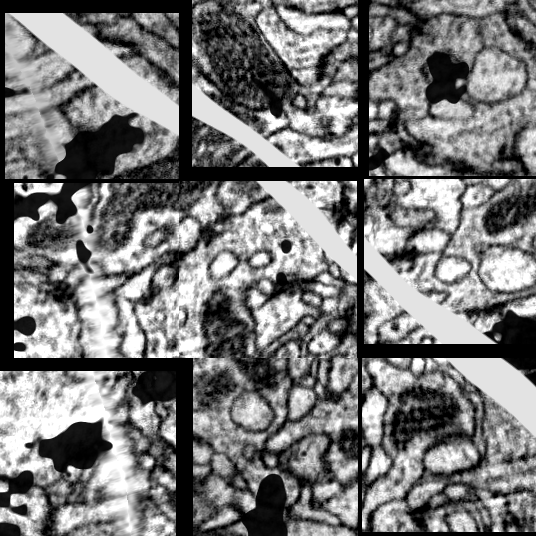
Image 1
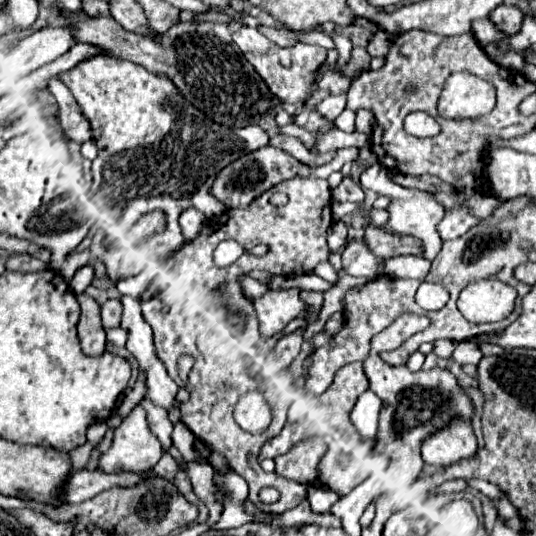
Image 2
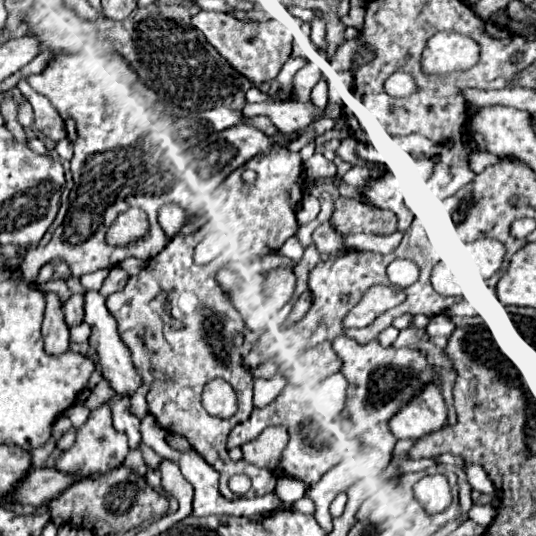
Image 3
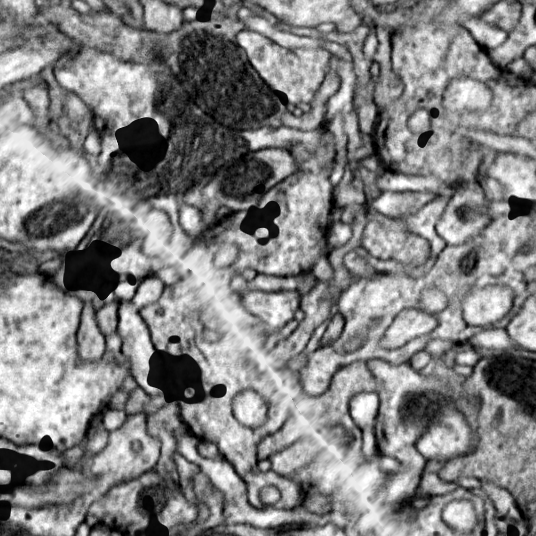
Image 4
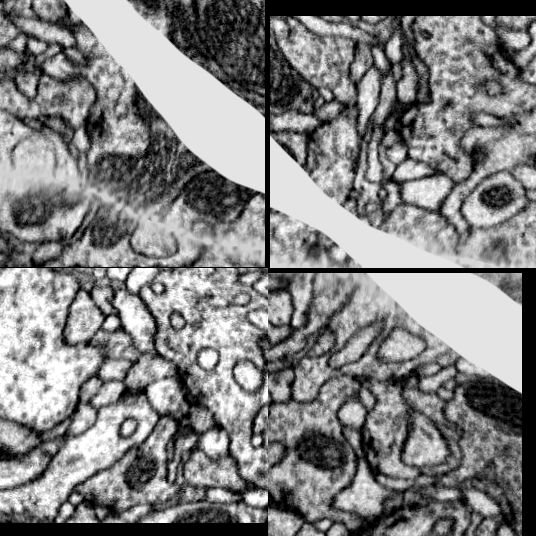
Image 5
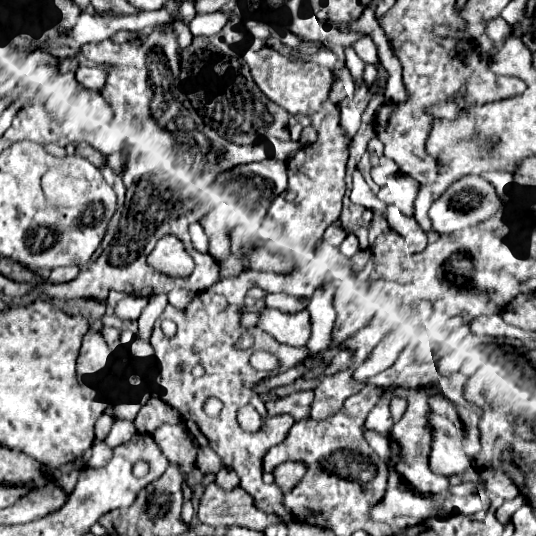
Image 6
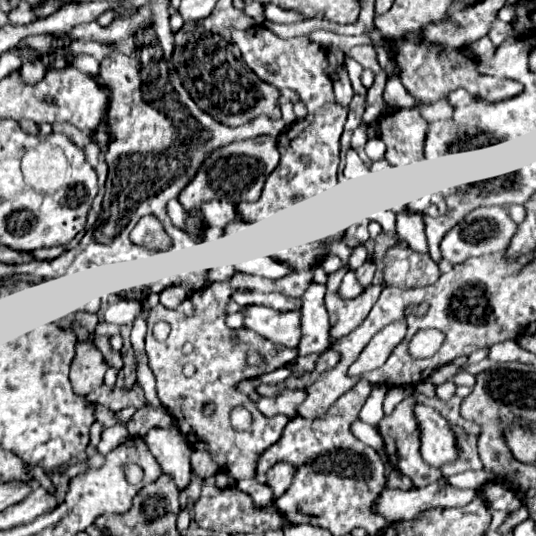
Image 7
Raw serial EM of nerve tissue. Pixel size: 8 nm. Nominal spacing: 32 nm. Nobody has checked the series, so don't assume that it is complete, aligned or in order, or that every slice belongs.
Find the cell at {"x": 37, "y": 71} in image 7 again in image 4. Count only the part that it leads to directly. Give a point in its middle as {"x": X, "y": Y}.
{"x": 38, "y": 99}

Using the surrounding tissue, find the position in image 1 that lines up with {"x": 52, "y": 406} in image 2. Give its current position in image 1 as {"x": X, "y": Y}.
{"x": 30, "y": 438}

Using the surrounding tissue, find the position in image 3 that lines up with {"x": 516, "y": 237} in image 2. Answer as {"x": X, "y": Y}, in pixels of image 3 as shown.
{"x": 506, "y": 192}

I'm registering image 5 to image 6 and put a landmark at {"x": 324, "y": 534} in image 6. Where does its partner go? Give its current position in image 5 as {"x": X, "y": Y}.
{"x": 293, "y": 521}

